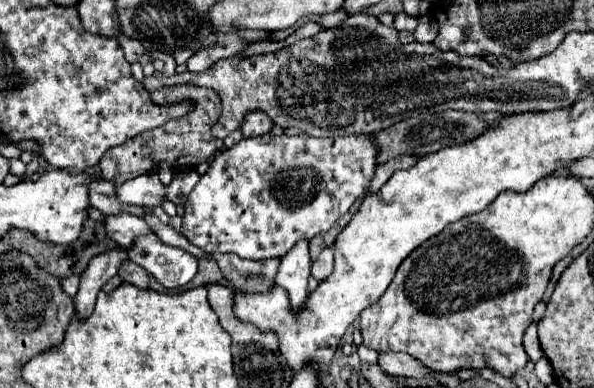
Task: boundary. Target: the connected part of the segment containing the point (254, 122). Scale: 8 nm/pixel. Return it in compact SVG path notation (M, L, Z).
M252 111L244 117L244 123L240 129L242 129L244 137L258 137L258 135L270 133L272 127L274 127L274 123L264 111Z

